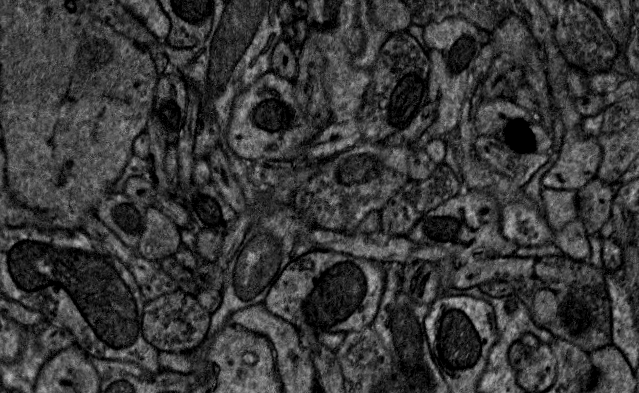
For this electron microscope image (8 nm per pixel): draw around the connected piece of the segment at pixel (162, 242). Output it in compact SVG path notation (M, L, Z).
M147 207L144 230L135 249L137 255L159 262L174 256L180 246L180 229L159 209Z

